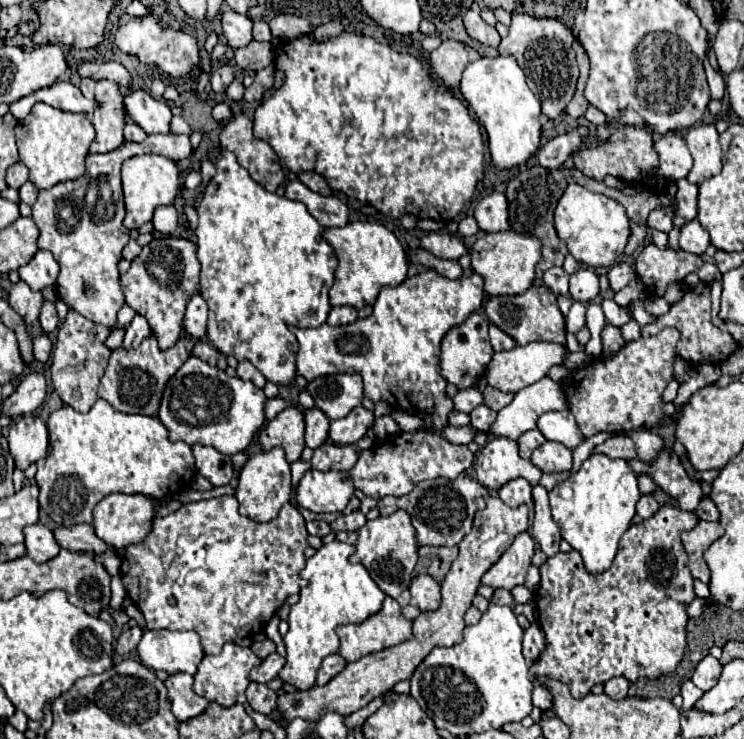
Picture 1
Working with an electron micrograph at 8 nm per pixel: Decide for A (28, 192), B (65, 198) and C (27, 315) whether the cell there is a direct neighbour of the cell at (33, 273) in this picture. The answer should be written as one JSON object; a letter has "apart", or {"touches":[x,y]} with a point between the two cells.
{"A":"apart","B":{"touches":[55,259]},"C":{"touches":[29,286]}}

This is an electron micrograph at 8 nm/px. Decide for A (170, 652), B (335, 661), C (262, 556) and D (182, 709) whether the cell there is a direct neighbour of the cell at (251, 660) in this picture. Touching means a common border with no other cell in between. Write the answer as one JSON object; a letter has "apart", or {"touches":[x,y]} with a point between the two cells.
{"A":{"touches":[197,665]},"B":"apart","C":{"touches":[221,648]},"D":{"touches":[198,693]}}

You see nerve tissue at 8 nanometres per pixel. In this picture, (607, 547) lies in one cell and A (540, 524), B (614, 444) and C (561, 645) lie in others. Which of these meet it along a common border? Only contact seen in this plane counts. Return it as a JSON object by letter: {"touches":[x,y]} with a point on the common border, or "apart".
{"A":{"touches":[553,516]},"B":{"touches":[610,457]},"C":{"touches":[612,561]}}

